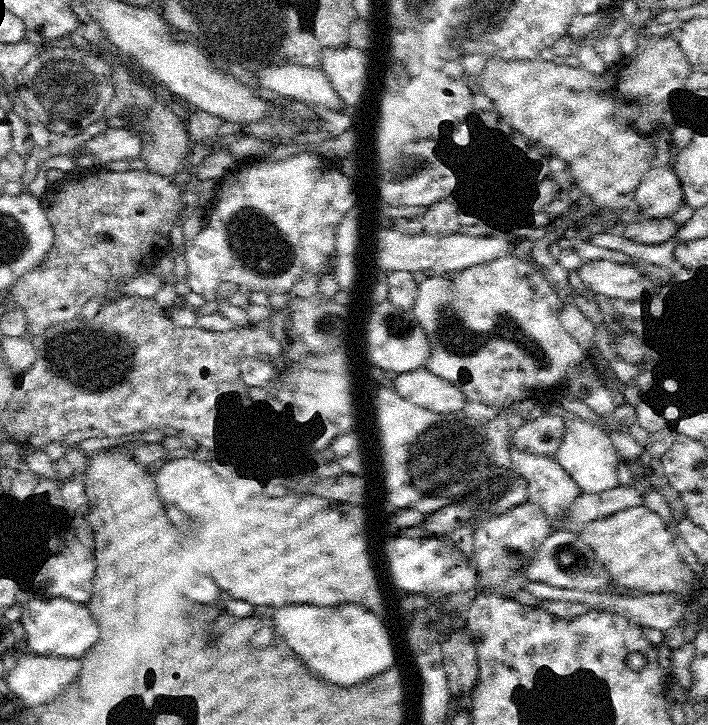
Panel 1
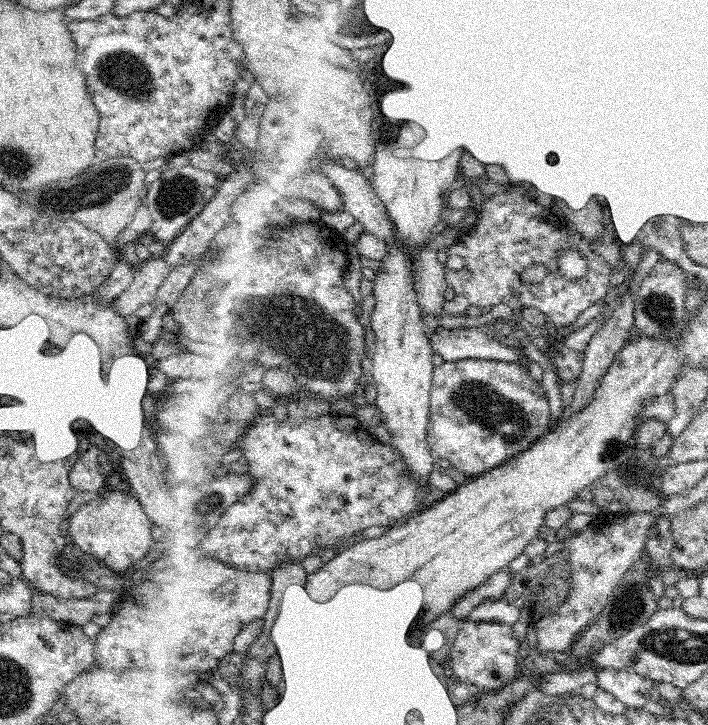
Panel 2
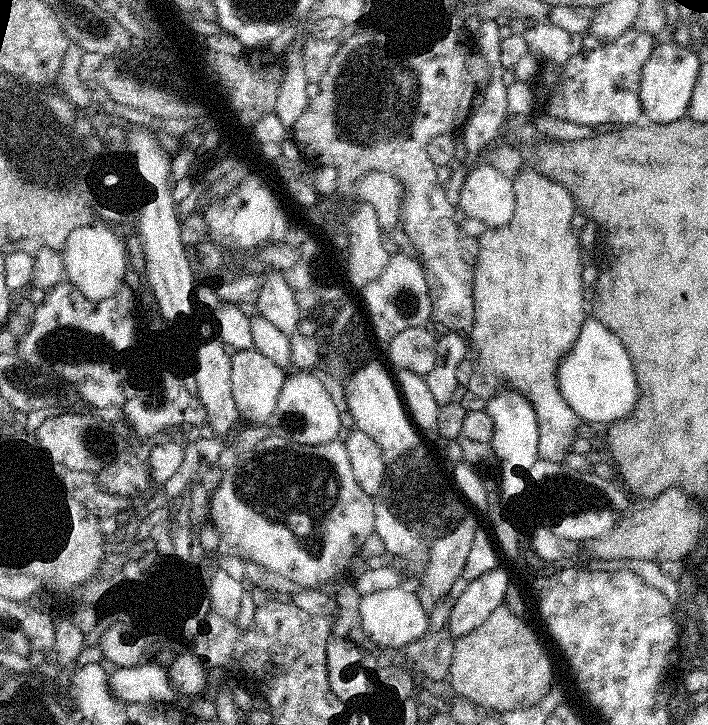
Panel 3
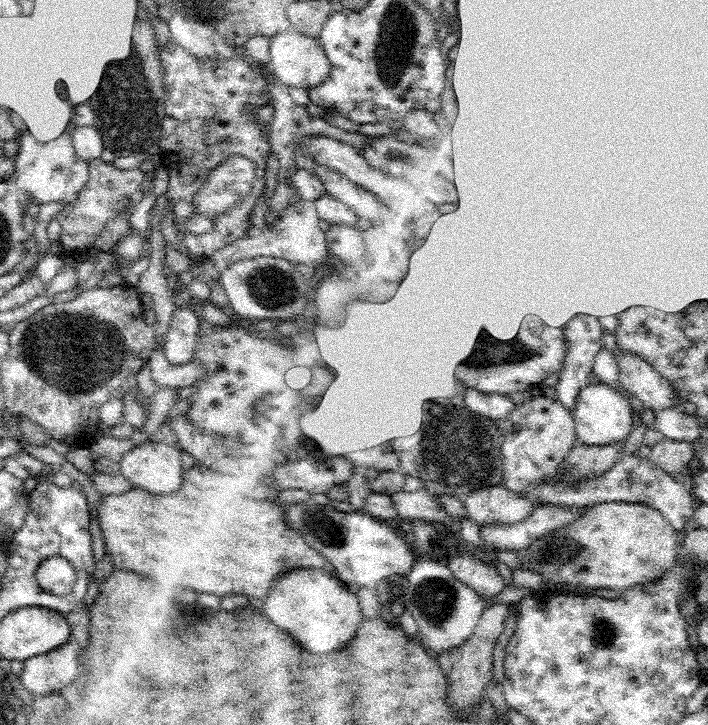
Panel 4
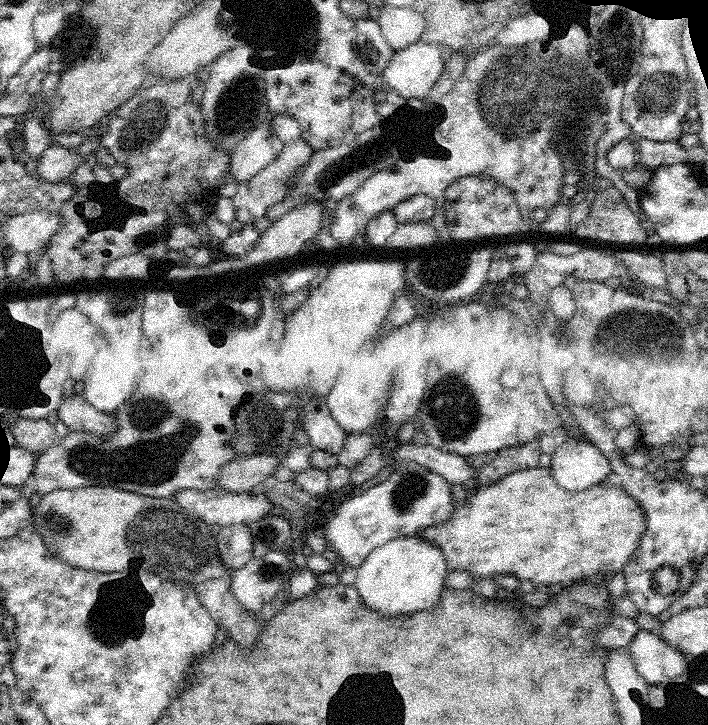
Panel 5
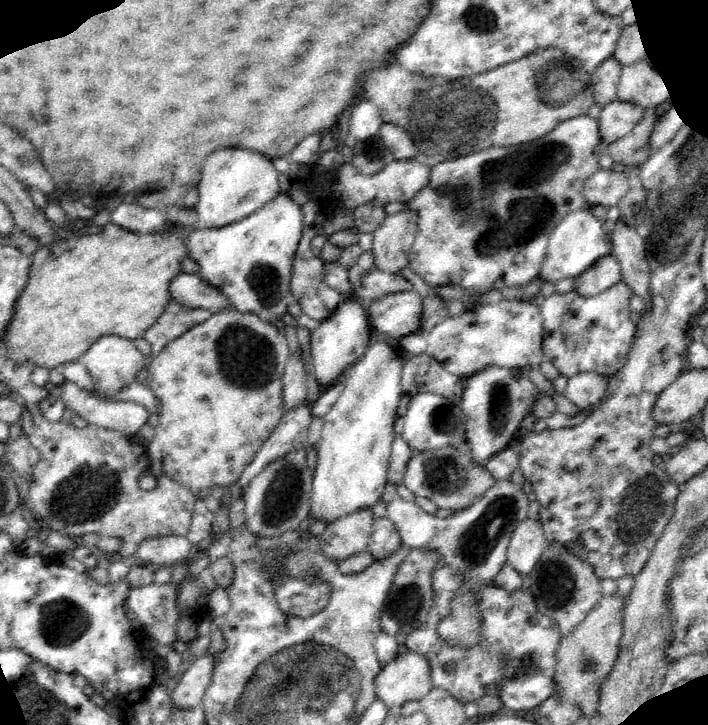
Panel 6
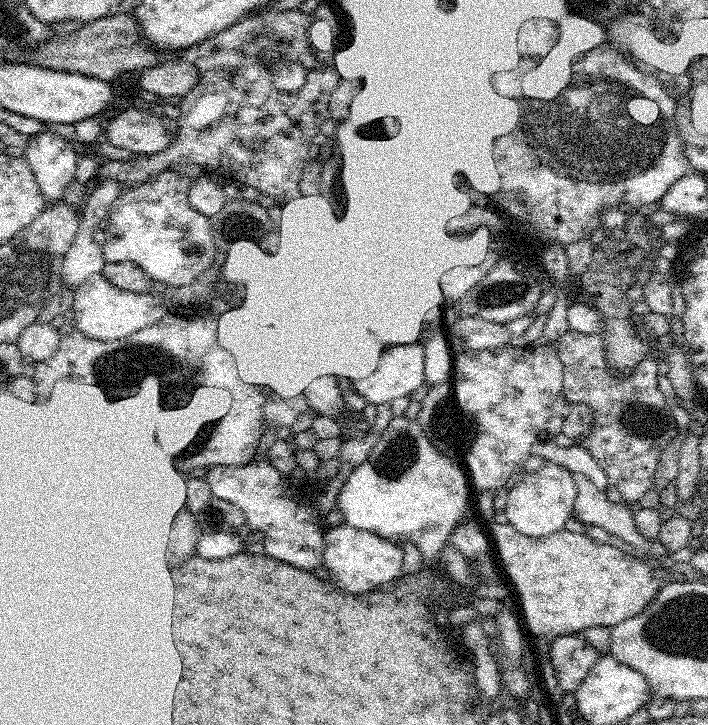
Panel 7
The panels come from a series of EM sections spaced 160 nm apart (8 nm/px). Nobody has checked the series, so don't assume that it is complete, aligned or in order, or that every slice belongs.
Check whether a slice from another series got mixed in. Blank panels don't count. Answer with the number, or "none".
2

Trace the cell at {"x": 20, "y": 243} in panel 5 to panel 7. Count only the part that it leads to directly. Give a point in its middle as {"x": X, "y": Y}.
{"x": 135, "y": 130}

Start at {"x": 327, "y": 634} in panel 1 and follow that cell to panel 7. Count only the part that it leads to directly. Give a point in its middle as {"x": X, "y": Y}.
{"x": 360, "y": 561}

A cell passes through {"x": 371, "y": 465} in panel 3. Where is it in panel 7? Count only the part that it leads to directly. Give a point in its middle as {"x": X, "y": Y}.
{"x": 318, "y": 385}

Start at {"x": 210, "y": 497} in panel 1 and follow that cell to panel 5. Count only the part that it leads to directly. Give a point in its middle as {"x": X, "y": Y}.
{"x": 577, "y": 465}

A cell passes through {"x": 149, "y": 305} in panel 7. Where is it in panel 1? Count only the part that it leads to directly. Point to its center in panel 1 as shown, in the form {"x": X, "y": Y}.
{"x": 587, "y": 458}

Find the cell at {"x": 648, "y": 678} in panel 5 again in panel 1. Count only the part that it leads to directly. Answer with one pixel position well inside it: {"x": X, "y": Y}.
{"x": 36, "y": 681}

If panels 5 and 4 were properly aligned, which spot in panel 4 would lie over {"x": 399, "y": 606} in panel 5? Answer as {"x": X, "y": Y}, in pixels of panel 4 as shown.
{"x": 312, "y": 622}

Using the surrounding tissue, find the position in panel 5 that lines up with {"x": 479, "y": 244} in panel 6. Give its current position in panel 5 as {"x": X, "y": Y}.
{"x": 201, "y": 405}

